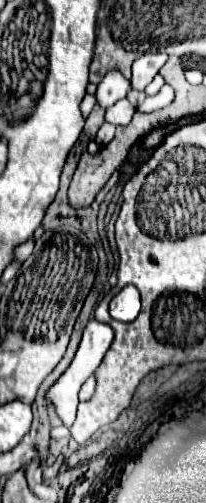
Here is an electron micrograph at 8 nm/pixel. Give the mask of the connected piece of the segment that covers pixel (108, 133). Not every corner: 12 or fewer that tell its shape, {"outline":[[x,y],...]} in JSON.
{"outline":[[106,122],[95,137],[99,147],[114,138],[116,126]]}

